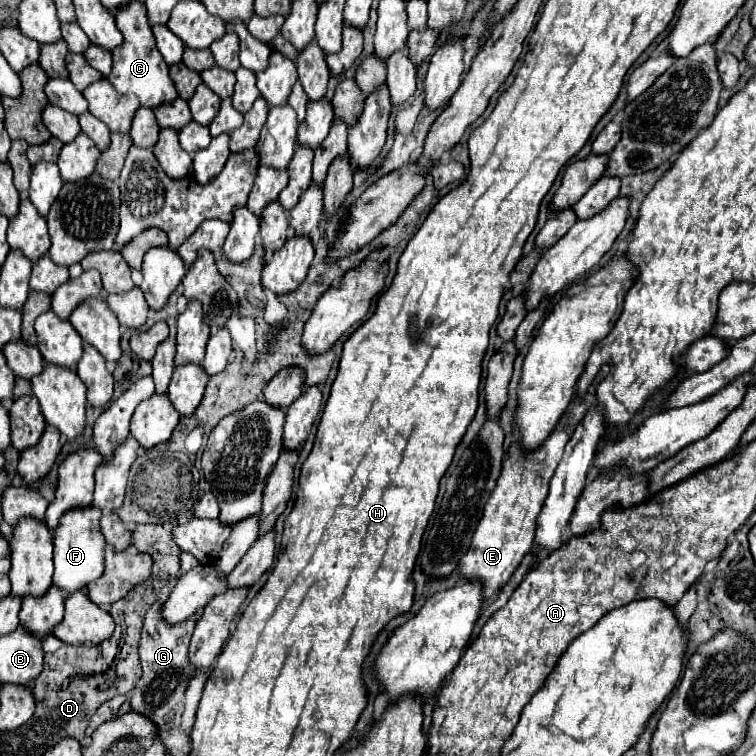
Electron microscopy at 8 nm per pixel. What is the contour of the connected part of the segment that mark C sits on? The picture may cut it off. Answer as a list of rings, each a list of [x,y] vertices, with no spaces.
[[[127,2],[125,6],[121,6],[121,10],[115,12],[115,22],[119,32],[123,34],[123,44],[113,48],[113,70],[107,76],[107,80],[115,86],[115,90],[119,94],[135,94],[141,102],[141,106],[145,108],[155,108],[163,102],[173,102],[173,98],[177,98],[177,90],[173,80],[169,78],[169,66],[167,62],[161,58],[157,46],[155,46],[155,38],[147,20],[147,10],[145,4],[141,2]]]

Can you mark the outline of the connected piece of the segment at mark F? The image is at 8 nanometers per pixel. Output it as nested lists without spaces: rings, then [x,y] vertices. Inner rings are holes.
[[[87,506],[83,510],[69,510],[69,514],[61,516],[61,522],[55,530],[55,574],[53,584],[65,590],[65,594],[73,594],[85,588],[89,582],[97,580],[103,574],[103,550],[105,538],[99,530],[101,510],[97,506]]]

